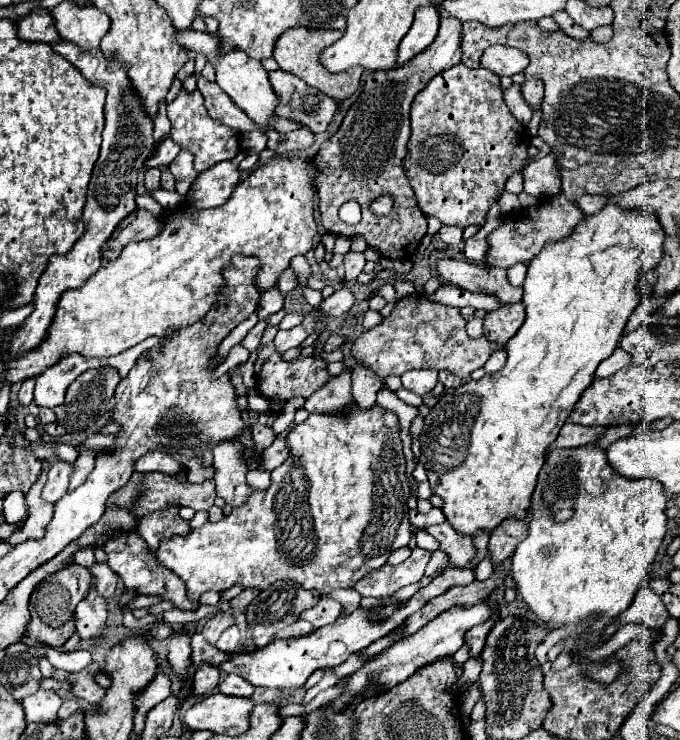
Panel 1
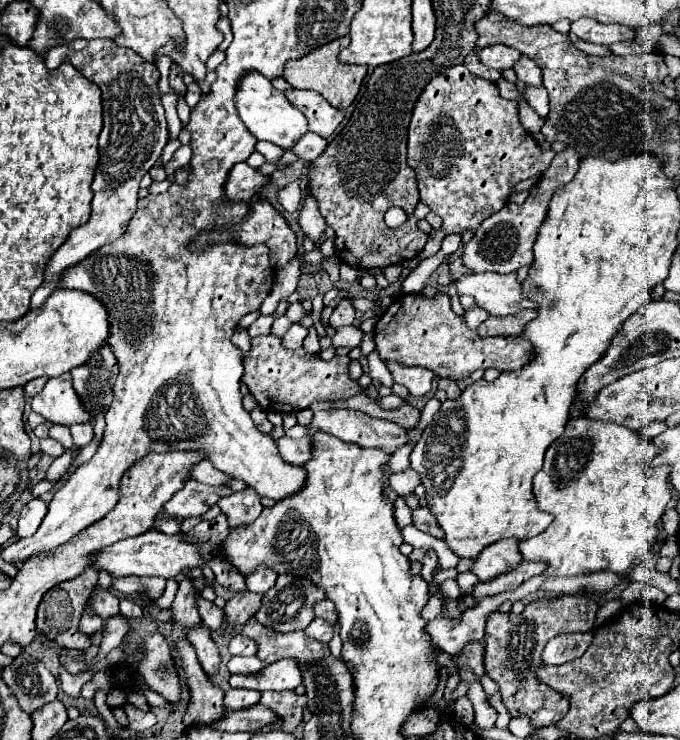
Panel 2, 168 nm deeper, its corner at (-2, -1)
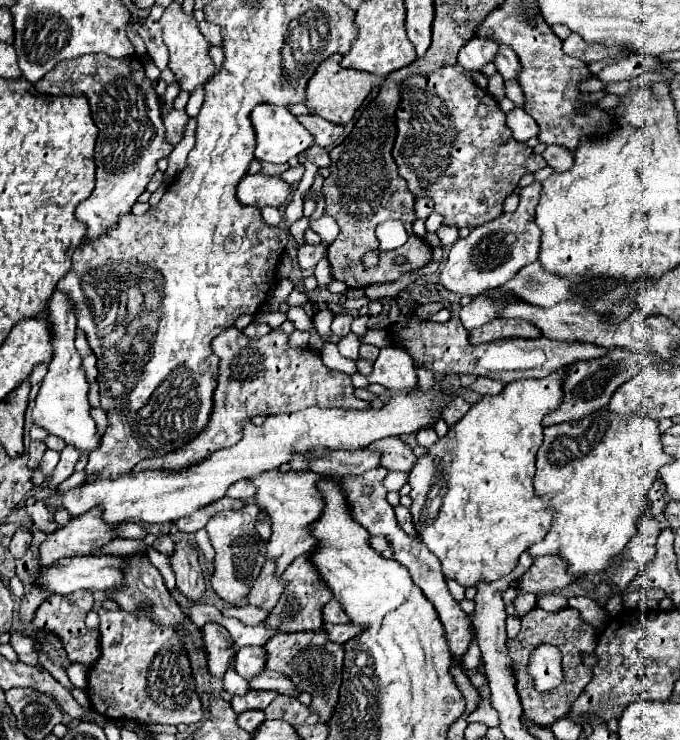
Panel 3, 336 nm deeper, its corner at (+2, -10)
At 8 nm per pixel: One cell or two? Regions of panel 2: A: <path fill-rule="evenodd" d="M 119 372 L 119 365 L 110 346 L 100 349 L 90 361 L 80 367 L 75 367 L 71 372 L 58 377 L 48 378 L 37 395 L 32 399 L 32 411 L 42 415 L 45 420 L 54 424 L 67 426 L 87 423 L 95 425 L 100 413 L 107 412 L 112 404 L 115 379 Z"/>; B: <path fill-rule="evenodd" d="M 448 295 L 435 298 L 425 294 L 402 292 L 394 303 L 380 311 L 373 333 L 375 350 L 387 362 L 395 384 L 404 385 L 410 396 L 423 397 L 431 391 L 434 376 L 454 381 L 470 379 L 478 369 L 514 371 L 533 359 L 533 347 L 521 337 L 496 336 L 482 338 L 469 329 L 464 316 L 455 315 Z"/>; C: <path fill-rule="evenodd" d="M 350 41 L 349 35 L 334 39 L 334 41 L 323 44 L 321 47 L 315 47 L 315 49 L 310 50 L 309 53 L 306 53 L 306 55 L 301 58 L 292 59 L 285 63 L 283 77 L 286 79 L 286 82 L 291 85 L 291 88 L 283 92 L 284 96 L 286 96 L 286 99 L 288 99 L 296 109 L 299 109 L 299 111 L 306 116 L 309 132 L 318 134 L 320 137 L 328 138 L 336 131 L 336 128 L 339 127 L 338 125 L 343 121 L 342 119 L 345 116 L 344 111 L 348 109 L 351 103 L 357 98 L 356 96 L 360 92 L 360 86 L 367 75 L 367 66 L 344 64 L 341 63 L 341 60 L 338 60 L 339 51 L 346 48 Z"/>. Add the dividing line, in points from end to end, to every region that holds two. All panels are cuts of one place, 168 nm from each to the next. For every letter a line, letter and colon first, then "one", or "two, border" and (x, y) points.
A: two, border (71, 372), (73, 390), (81, 404), (90, 413), (89, 420)
B: two, border (387, 362), (394, 361), (407, 366), (424, 366), (435, 374)
C: two, border (291, 88), (317, 91), (333, 106), (343, 112)

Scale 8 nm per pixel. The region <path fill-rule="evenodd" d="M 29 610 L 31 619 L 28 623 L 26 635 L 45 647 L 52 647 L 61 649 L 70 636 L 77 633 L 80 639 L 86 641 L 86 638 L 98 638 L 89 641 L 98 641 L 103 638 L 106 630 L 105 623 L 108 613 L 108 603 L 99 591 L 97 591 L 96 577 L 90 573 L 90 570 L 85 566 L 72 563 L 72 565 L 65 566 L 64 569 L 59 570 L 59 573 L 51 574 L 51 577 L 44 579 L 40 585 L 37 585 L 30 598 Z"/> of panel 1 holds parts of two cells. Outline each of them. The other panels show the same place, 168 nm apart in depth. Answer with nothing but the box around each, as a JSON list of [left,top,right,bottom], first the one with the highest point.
[[26,563,92,649],[75,575,108,641]]

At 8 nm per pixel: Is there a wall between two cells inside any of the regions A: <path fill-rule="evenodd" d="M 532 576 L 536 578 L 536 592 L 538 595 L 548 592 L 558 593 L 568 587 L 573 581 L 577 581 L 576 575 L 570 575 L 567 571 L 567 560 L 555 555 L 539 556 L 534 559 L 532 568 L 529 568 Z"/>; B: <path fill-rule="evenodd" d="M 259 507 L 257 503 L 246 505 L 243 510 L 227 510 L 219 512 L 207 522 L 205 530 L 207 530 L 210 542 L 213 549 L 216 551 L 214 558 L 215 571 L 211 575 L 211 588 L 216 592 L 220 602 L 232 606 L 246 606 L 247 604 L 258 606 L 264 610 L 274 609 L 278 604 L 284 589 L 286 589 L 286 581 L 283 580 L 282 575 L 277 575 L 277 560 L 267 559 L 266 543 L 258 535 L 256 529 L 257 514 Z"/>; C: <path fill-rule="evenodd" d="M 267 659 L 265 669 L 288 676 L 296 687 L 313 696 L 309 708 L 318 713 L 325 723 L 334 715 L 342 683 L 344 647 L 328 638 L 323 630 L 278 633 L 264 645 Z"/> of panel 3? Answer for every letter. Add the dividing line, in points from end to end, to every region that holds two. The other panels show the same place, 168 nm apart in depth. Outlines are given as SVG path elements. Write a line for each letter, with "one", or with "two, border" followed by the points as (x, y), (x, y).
A: one
B: two, border (267, 559), (263, 563), (257, 578), (250, 586), (247, 596), (249, 603)
C: one

